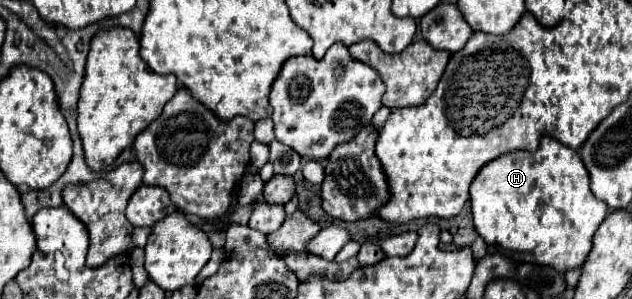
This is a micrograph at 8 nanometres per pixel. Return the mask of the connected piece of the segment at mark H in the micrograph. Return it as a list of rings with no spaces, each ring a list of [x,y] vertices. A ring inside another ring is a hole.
[[[543,136],[535,154],[509,152],[479,170],[471,184],[471,214],[477,234],[485,240],[485,244],[499,246],[503,256],[507,254],[507,258],[519,262],[551,266],[563,274],[585,262],[593,234],[607,216],[607,204],[593,196],[589,188],[589,172],[583,166],[581,154],[551,136]]]

